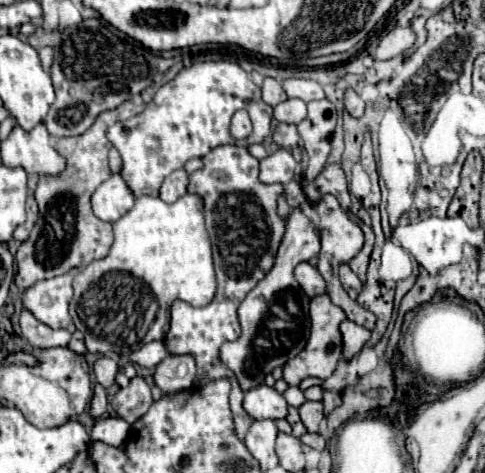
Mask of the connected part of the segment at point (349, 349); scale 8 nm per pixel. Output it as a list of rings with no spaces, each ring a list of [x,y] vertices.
[[[344,320],[340,324],[340,332],[342,332],[342,358],[344,360],[352,360],[362,346],[370,340],[370,332],[354,322]]]

